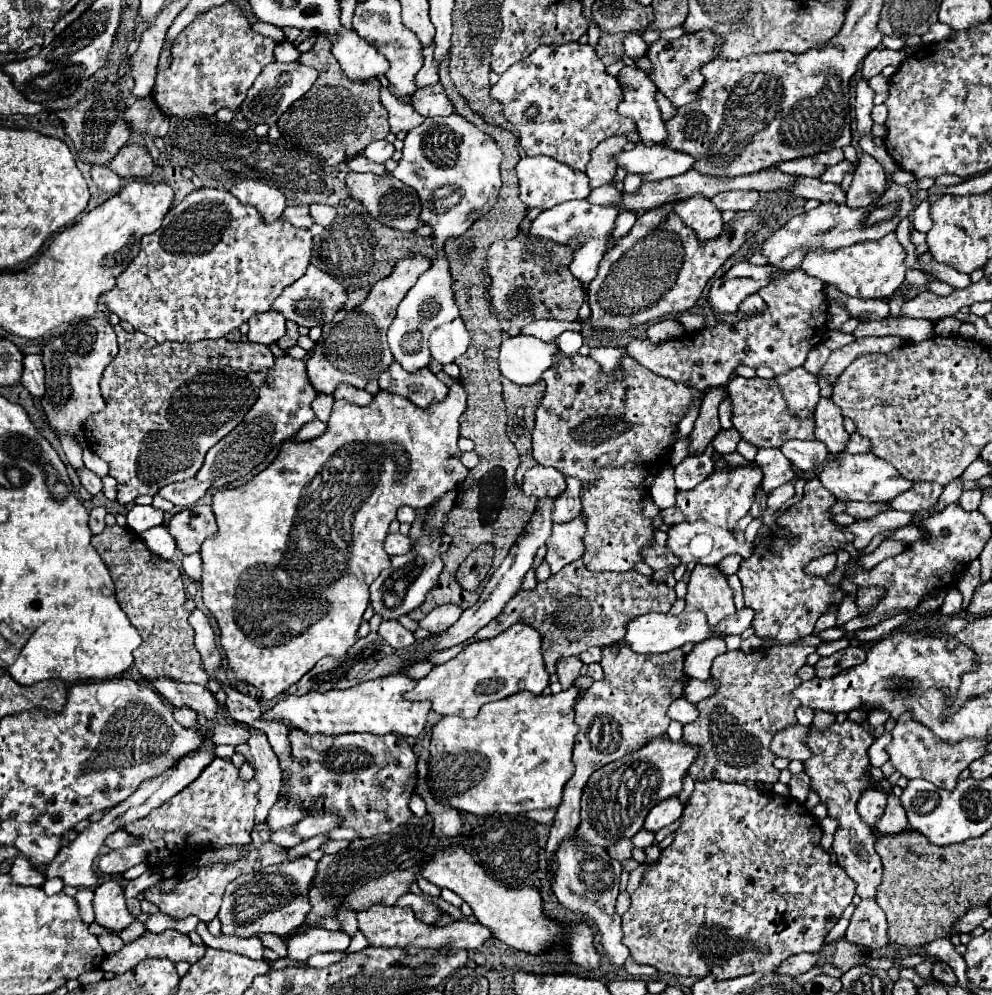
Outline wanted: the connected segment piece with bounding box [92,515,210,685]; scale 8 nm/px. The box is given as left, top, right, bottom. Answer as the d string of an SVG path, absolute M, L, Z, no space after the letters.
M106 515L105 521L104 531L92 536L92 547L108 565L118 603L142 637L142 647L134 651L136 669L146 679L168 675L178 681L206 685L210 677L204 673L200 653L194 647L194 633L188 623L190 611L184 607L186 591L180 569L172 561L154 555L134 531L119 526L114 515Z

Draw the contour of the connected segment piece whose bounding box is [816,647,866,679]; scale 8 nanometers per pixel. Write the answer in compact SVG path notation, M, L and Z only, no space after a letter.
M846 647L830 657L824 657L816 663L816 675L818 677L834 677L836 673L842 673L844 669L852 669L854 665L860 665L864 661L866 651L862 647Z

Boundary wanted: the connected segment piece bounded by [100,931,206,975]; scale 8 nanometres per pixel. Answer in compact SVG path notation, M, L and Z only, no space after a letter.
M164 931L164 933L144 933L140 939L134 943L124 945L120 953L114 953L110 957L104 957L100 967L105 972L123 974L130 971L138 961L152 959L152 957L162 957L170 959L174 963L186 961L186 963L196 963L198 959L204 957L206 945L192 943L186 935L176 933L176 931Z

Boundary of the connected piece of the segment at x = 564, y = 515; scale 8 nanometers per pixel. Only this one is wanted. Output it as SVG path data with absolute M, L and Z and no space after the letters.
M568 479L568 489L560 497L556 497L554 505L552 505L552 521L554 523L568 523L574 517L578 517L582 511L581 486L582 489L588 487L578 479Z

